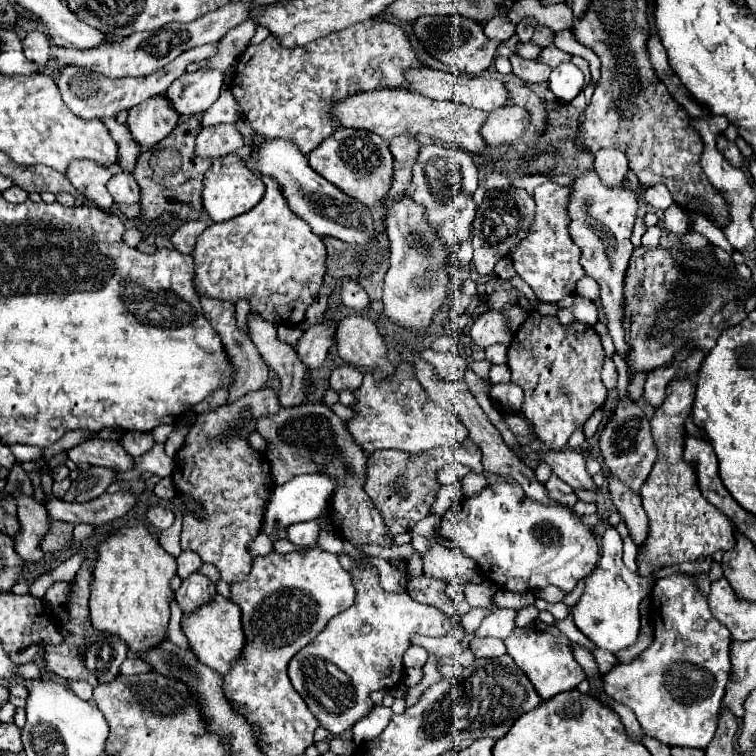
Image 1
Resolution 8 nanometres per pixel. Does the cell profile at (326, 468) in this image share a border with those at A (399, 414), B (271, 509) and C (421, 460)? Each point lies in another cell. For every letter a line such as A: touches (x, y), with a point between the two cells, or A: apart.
A: touches (355, 439)
B: touches (313, 473)
C: touches (365, 478)

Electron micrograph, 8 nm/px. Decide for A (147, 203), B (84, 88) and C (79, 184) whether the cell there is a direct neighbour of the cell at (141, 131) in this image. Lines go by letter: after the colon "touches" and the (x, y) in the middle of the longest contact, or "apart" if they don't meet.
A: touches (163, 138)
B: touches (145, 99)
C: apart

